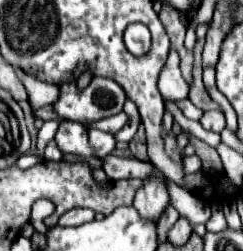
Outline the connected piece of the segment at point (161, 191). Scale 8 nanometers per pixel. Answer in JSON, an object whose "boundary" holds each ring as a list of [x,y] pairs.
{"boundary":[[[155,170],[155,176],[151,176],[149,180],[143,180],[143,186],[135,194],[133,206],[143,220],[157,222],[163,216],[169,206],[169,194],[163,184],[163,174],[159,170]]]}

